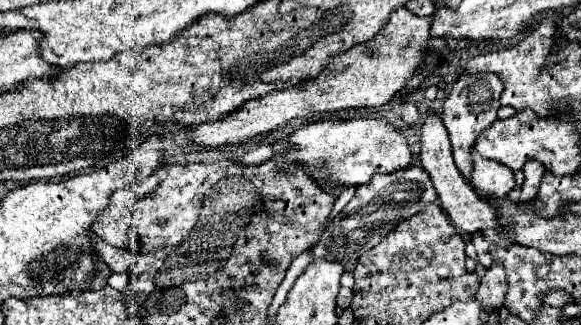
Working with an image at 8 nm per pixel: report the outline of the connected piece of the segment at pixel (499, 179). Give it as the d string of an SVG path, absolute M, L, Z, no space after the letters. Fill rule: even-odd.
M479 154L475 158L475 172L473 172L473 188L481 194L489 194L493 198L507 198L509 192L515 188L513 170L507 166L481 158Z

